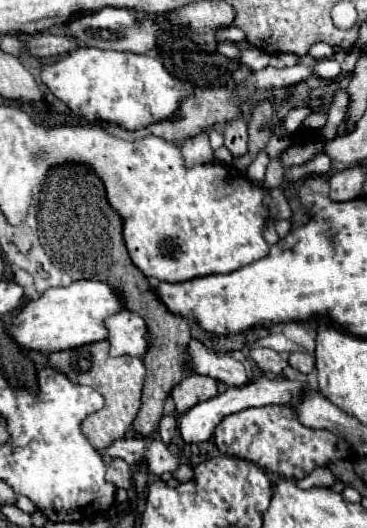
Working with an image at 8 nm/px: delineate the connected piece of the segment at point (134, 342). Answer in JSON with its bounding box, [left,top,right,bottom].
[106,311,148,357]

